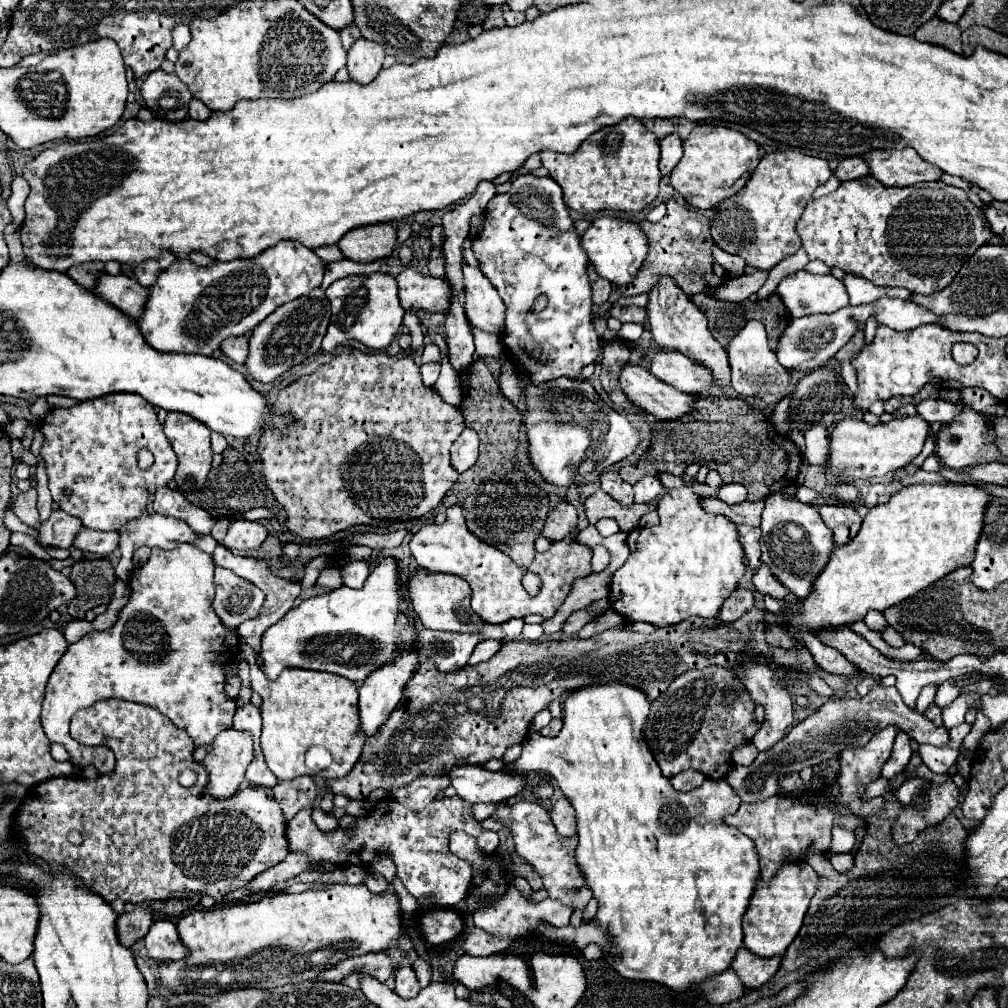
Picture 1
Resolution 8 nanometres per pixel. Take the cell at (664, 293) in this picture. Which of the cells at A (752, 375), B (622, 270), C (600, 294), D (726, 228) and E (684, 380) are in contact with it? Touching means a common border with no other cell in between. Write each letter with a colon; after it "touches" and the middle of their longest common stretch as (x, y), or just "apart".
A: touches (729, 365)
B: apart
C: apart
D: apart
E: touches (691, 361)

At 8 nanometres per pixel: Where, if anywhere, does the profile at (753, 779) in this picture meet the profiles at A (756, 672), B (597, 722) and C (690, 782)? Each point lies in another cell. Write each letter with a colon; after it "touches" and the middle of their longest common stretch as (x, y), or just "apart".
A: touches (774, 745)
B: touches (733, 789)
C: apart

